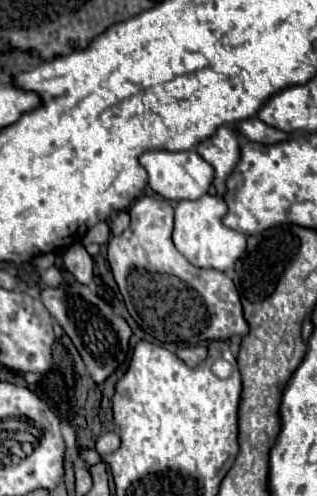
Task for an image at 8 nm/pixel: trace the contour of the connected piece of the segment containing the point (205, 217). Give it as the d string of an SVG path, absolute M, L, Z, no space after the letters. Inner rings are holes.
M205 194L195 202L181 200L175 206L175 230L173 230L173 242L177 250L193 264L199 268L215 268L215 270L231 270L235 262L241 258L245 250L247 236L223 226L221 218L227 212L227 204L219 196Z

